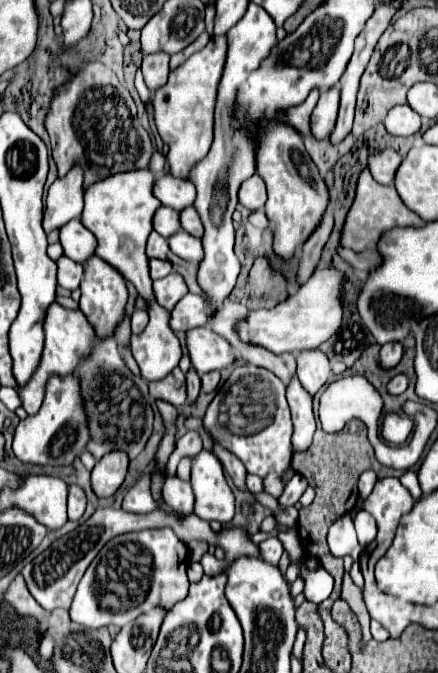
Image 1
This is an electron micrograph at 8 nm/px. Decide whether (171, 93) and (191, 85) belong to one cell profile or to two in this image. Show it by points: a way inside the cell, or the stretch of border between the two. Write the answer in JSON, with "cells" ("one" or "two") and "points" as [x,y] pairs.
{"cells":"one","points":[[181,93]]}

